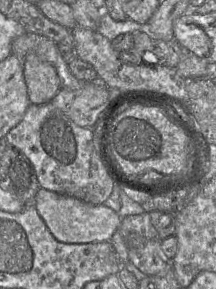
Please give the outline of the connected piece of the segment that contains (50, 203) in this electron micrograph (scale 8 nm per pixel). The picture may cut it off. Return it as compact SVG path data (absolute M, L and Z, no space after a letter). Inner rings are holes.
M41 187L36 193L34 206L54 238L66 244L110 241L122 220L118 213L104 204L89 204L75 197Z

